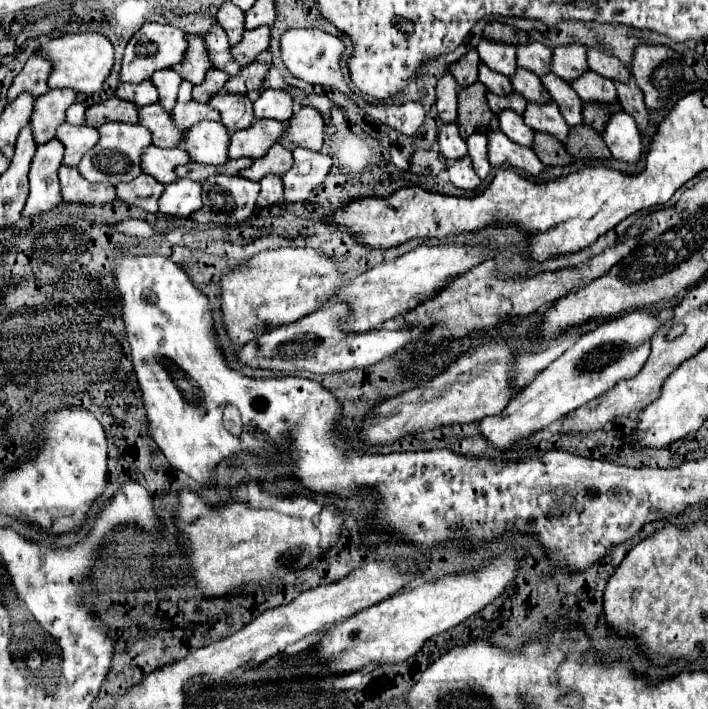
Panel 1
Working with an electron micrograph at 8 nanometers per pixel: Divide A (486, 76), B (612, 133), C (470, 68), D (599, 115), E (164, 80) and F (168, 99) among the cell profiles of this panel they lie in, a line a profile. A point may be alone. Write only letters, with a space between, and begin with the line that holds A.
A
B
C
D
E F

